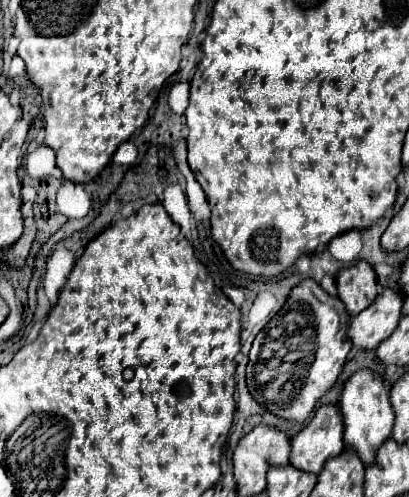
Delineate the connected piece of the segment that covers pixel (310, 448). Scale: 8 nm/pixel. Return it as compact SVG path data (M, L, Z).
M321 406L311 422L291 440L289 464L297 470L319 474L323 464L343 450L343 418L337 406Z

